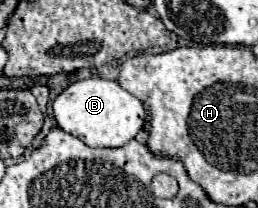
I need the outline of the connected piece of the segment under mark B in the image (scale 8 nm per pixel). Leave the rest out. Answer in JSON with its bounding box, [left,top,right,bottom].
[52,78,144,148]

